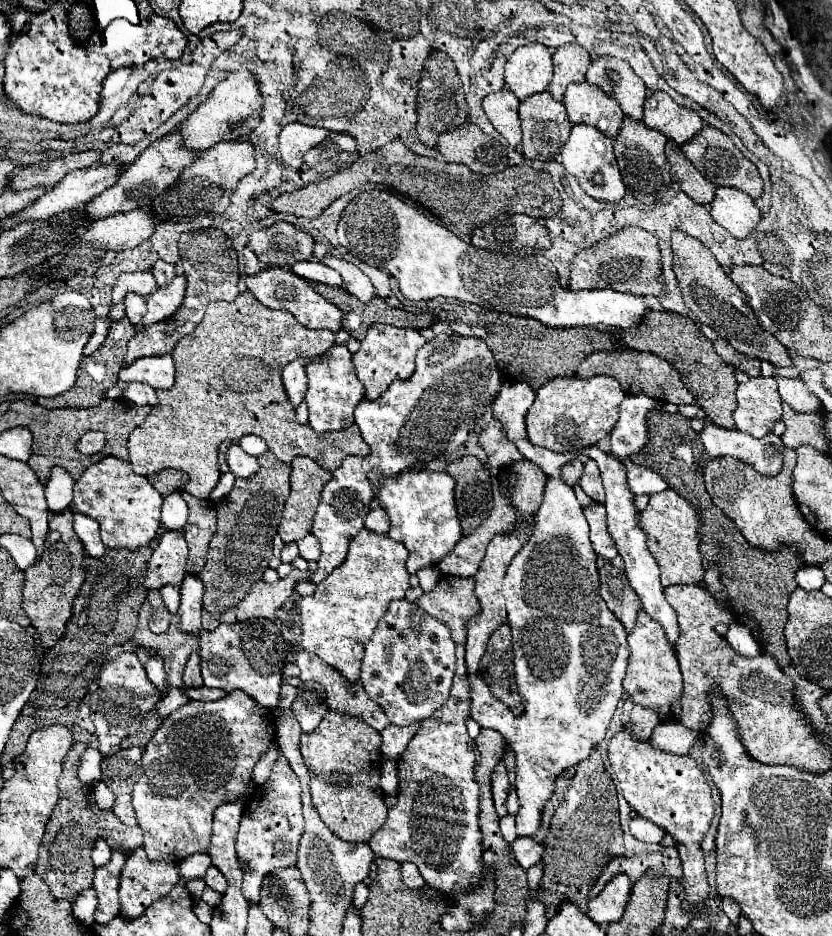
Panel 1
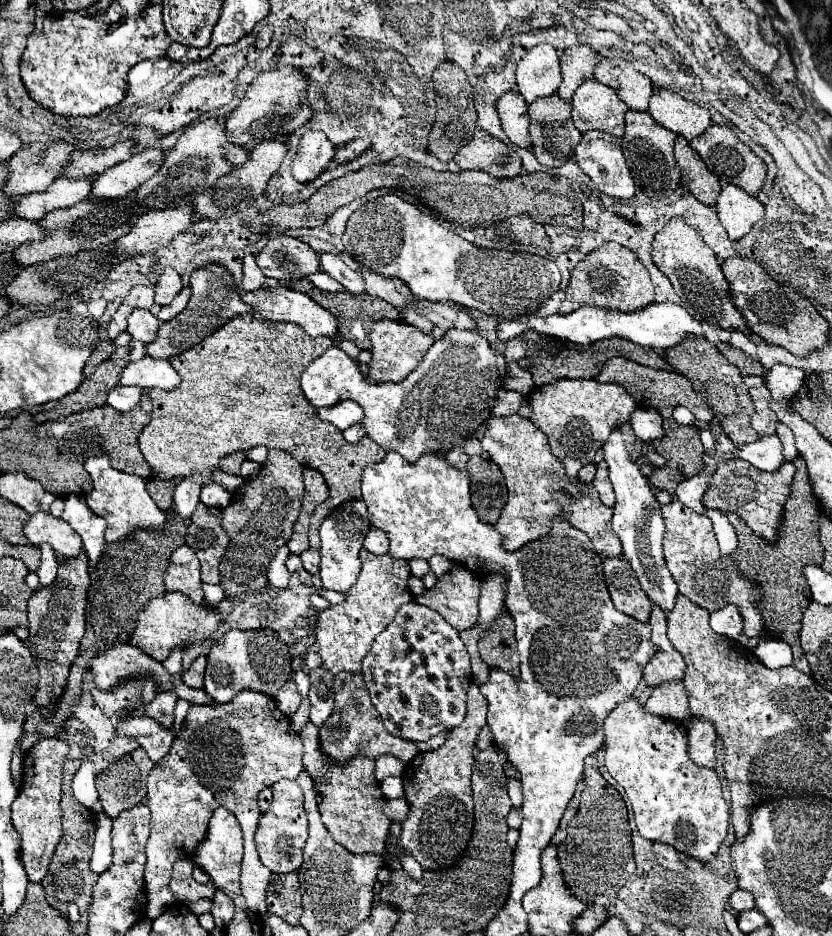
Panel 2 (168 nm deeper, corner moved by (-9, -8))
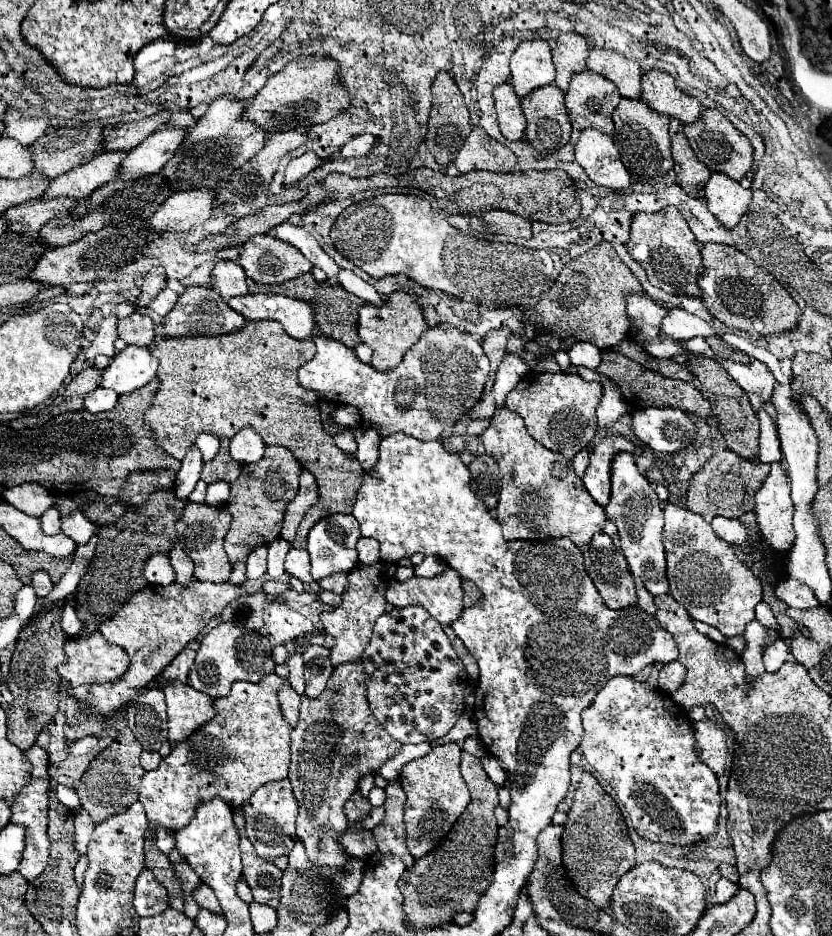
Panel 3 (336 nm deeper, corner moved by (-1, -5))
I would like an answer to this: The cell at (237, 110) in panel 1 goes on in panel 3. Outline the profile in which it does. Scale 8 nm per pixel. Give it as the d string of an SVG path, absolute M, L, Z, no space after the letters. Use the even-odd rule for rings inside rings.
M303 55L287 63L279 73L271 75L265 87L247 103L241 117L259 125L263 131L305 131L315 123L325 123L347 109L349 95L337 85L337 63L323 55Z

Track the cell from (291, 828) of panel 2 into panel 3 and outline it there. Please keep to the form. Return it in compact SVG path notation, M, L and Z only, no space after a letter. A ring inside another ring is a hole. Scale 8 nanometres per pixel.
M289 779L283 781L273 781L273 783L265 783L263 787L259 787L253 797L249 801L243 803L245 809L245 821L247 821L247 835L249 841L253 843L257 855L263 861L269 861L273 865L277 865L279 869L287 869L287 857L289 851L293 849L297 835L295 835L295 819L299 813L297 801L293 797L293 787Z

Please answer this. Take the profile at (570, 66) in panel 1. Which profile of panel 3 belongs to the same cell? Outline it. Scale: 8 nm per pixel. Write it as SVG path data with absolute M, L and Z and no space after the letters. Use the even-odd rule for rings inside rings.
M577 33L561 35L553 45L553 63L557 67L557 87L565 93L575 73L585 71L587 41Z

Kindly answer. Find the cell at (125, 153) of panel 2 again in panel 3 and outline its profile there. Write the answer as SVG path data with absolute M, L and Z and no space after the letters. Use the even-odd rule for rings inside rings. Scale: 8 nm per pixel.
M161 111L155 113L143 121L133 121L133 123L123 123L117 127L107 127L103 131L103 151L129 151L135 145L139 145L141 139L151 135L153 131L161 129L169 121L169 113Z

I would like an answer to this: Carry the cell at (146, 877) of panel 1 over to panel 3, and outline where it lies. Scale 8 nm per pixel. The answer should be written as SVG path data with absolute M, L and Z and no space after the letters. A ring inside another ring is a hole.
M201 883L201 887L197 887L197 889L193 891L193 899L195 899L201 907L205 907L205 909L215 911L215 913L221 913L221 907L219 907L219 901L217 901L213 889L207 887L205 883Z

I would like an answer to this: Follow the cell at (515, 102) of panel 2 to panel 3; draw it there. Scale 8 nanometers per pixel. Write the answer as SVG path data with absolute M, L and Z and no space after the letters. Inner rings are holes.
M509 83L497 85L493 89L493 97L495 97L495 109L499 115L499 125L501 125L503 137L509 141L523 139L525 115L521 111L519 97L513 93L513 87Z

